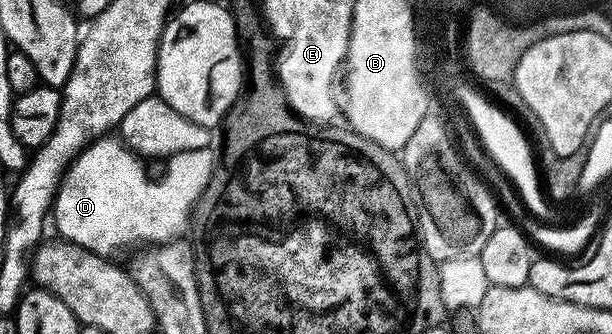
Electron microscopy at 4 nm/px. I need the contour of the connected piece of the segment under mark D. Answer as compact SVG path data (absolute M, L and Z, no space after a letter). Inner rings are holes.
M104 135L92 141L63 174L63 183L55 195L53 225L55 221L58 236L100 255L111 255L118 245L130 241L166 243L178 238L179 232L188 228L195 200L187 199L185 203L185 193L171 191L171 176L166 172L157 181L150 181L142 164L114 136Z

